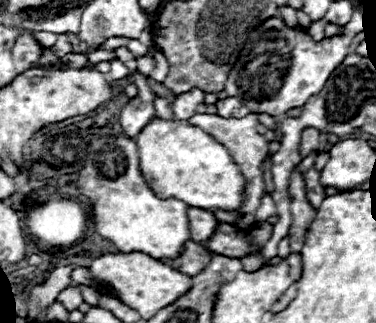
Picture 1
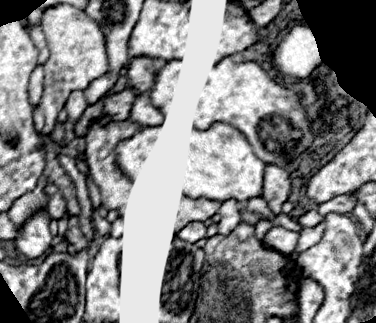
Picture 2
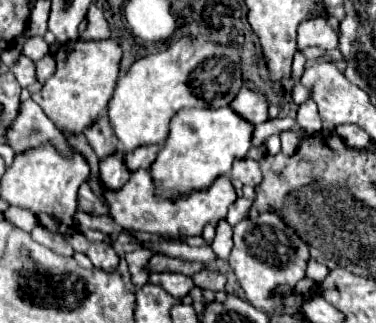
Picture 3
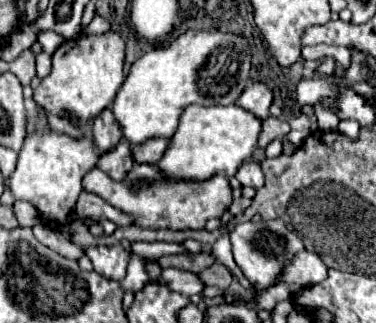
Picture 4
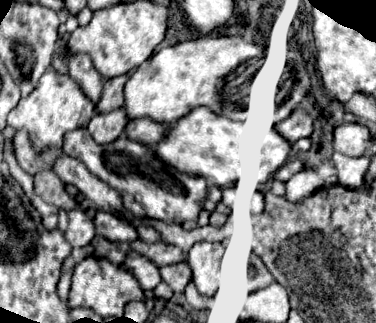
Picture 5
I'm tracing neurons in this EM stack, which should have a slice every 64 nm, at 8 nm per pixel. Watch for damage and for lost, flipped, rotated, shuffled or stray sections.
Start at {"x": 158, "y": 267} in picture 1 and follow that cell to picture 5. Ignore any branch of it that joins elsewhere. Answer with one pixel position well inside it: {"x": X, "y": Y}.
{"x": 125, "y": 38}

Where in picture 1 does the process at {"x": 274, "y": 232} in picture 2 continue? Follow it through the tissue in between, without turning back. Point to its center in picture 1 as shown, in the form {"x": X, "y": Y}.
{"x": 146, "y": 64}

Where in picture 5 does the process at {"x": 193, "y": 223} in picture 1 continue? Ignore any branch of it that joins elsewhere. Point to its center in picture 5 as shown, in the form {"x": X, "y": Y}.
{"x": 145, "y": 131}

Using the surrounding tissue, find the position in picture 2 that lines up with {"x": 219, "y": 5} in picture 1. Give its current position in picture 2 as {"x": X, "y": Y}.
{"x": 233, "y": 317}

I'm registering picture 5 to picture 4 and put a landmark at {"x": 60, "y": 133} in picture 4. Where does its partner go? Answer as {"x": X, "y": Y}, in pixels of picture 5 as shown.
{"x": 67, "y": 86}

